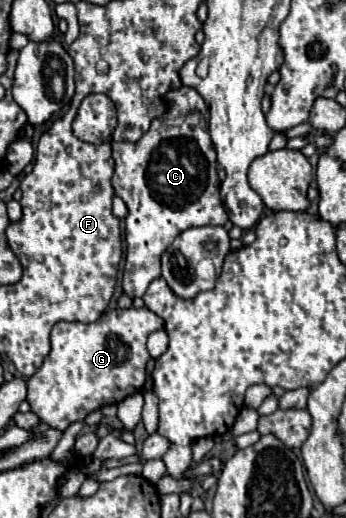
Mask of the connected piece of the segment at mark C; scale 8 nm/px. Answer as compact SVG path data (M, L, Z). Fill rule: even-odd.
M186 86L170 92L168 100L172 100L172 108L164 118L152 120L150 130L138 142L112 144L116 162L112 186L128 206L128 216L124 220L126 270L122 286L130 298L144 296L148 284L160 278L160 256L182 230L194 226L224 226L228 222L226 208L220 200L218 164L208 134L208 122L202 120L200 112L186 112L190 96L198 96L194 92L196 90ZM180 116L186 118L180 120Z

